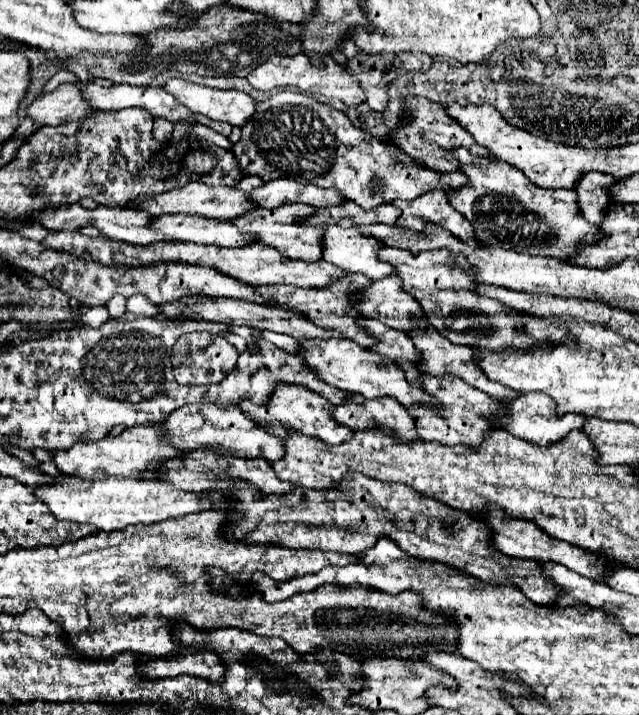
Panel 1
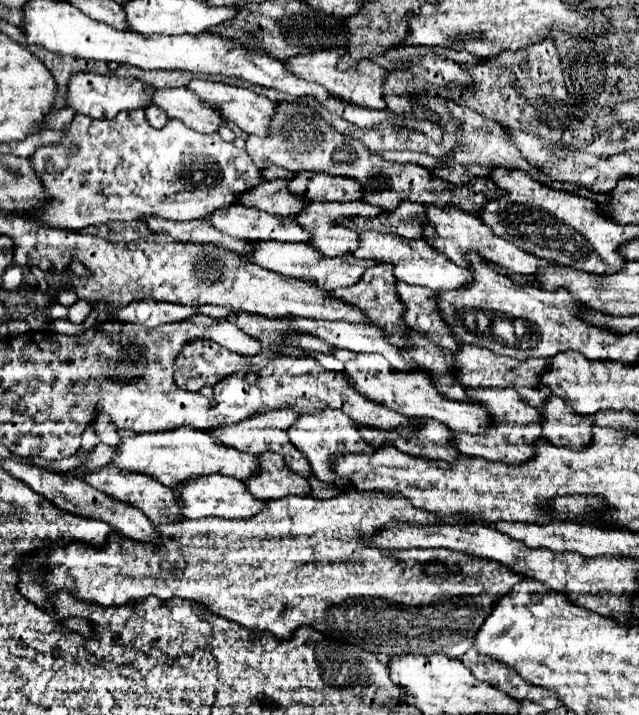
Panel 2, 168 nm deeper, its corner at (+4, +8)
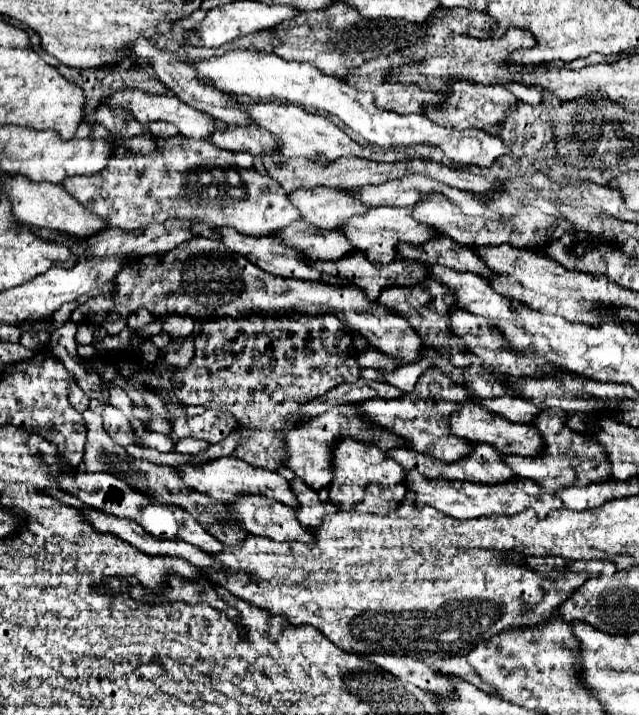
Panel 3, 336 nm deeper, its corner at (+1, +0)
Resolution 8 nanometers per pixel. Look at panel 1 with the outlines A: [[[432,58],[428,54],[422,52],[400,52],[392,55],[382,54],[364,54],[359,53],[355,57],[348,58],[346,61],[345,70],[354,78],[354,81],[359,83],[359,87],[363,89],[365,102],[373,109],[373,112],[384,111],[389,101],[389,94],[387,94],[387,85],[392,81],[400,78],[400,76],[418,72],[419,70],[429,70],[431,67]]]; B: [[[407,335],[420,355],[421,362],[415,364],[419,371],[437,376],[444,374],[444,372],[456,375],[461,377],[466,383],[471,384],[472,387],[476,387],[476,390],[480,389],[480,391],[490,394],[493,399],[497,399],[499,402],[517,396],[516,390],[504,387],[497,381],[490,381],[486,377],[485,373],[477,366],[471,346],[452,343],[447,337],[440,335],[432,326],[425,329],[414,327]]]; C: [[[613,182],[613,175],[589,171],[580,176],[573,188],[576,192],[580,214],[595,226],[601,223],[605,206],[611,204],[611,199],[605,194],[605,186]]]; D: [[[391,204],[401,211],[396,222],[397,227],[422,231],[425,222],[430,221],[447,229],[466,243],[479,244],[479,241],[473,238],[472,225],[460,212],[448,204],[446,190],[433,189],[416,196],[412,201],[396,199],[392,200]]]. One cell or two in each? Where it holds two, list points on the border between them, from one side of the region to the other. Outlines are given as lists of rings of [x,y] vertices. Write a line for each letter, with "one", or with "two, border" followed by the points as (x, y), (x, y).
A: one
B: one
C: one
D: one

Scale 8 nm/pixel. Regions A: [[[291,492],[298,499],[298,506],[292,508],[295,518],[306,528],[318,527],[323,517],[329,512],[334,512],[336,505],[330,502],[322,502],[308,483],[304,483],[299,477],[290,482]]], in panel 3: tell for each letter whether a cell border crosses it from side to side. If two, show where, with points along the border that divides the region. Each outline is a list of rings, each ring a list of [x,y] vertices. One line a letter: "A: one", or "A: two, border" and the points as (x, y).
A: one

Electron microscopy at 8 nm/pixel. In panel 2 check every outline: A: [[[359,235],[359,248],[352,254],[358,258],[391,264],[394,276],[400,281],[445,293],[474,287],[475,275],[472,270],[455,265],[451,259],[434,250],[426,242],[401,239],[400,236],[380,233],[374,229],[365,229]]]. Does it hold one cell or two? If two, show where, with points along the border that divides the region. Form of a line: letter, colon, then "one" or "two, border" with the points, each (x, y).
A: one

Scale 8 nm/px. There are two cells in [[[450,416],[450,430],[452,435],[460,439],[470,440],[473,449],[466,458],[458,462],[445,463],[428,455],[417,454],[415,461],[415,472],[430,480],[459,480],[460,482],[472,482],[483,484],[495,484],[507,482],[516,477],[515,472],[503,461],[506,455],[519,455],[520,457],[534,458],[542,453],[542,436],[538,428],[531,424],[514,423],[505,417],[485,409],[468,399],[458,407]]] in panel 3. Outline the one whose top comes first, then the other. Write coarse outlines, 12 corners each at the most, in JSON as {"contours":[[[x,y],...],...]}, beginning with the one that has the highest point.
{"contours":[[[470,402],[450,416],[452,435],[486,443],[503,456],[534,458],[533,425]],[[474,442],[454,463],[417,454],[430,480],[495,484],[516,477],[501,452]]]}

